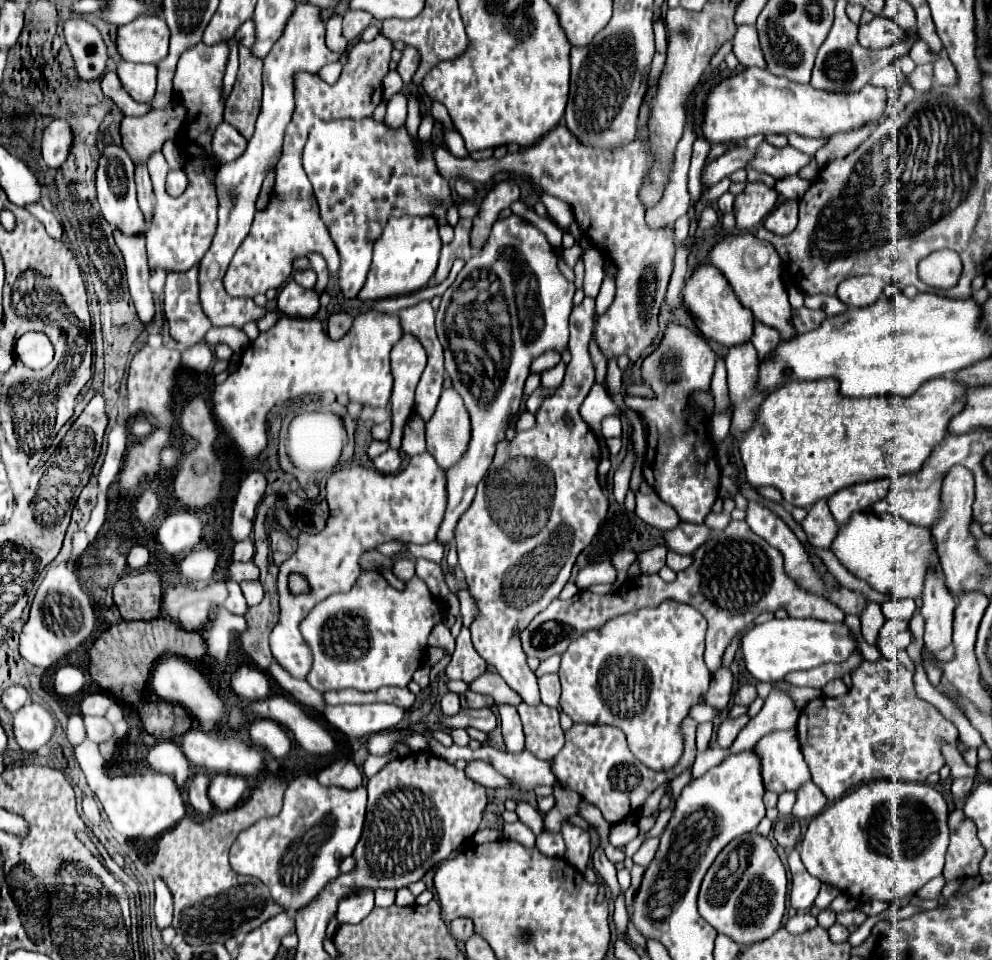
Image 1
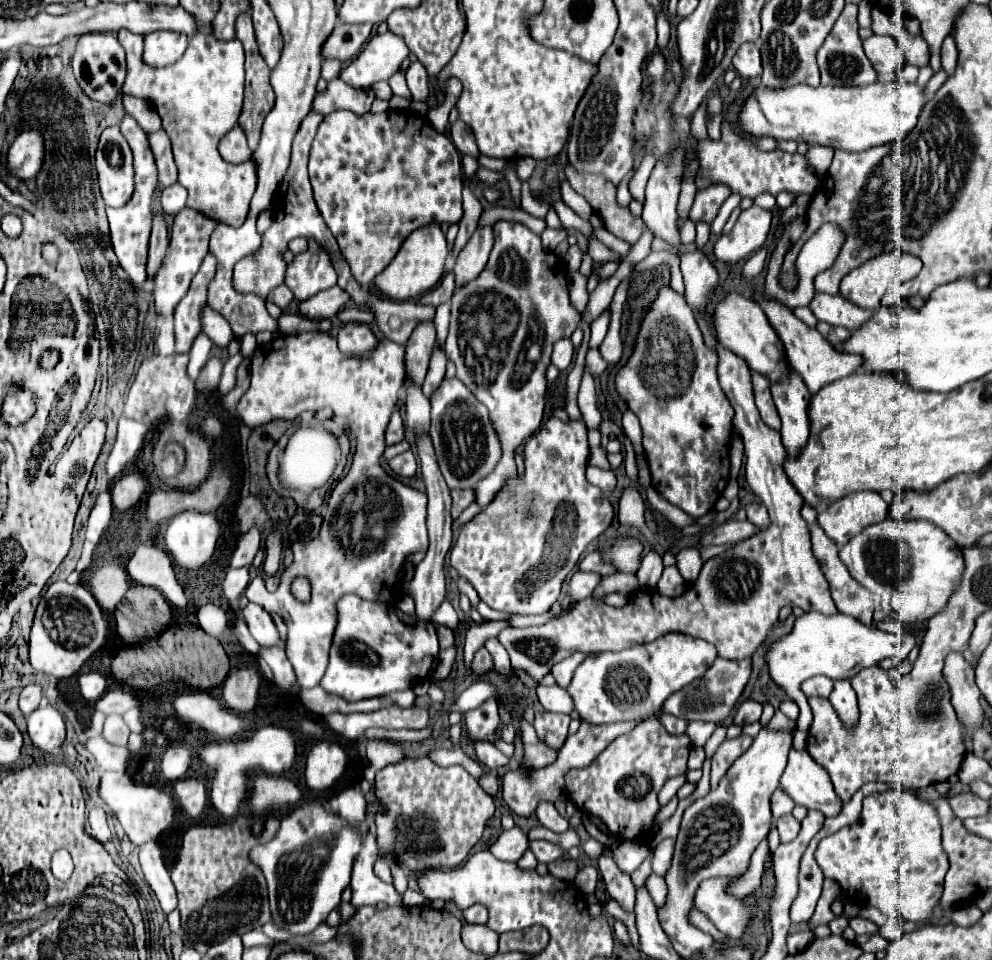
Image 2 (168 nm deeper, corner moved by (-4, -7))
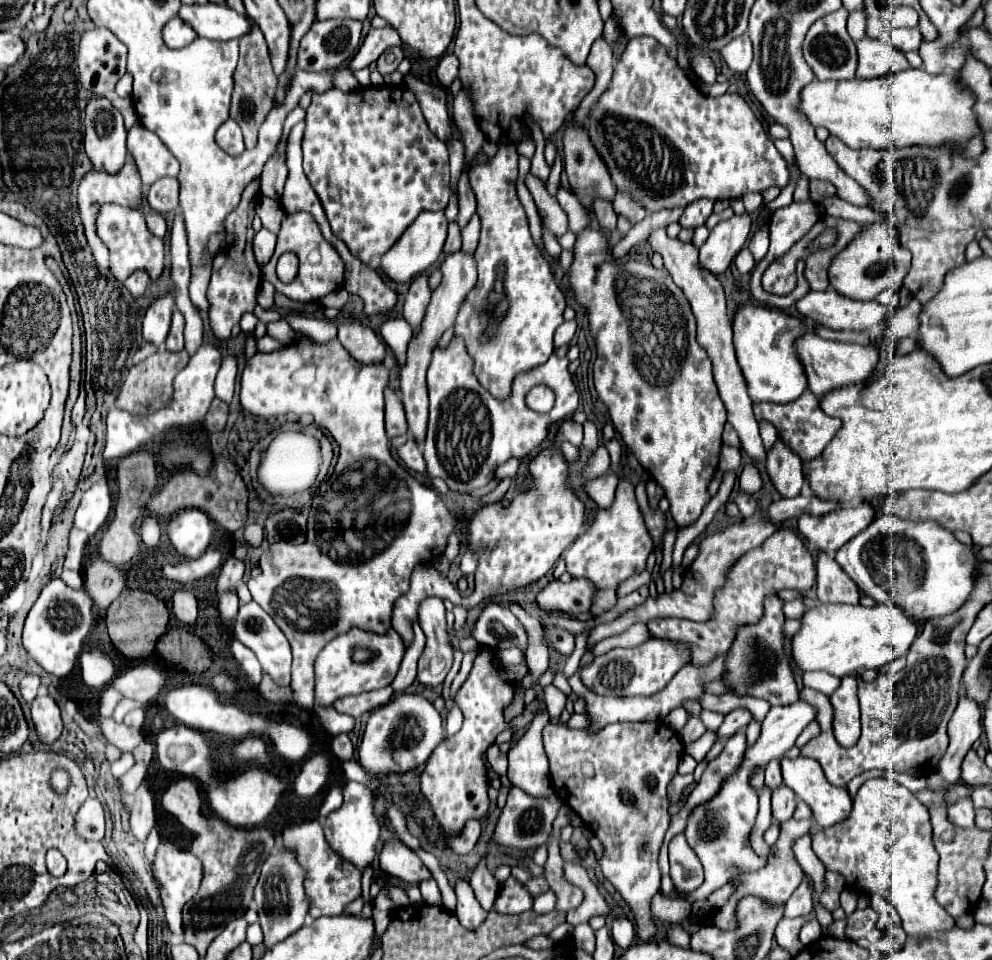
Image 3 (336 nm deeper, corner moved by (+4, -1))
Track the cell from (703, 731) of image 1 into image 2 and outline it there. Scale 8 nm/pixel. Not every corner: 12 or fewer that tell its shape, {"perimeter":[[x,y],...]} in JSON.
{"perimeter":[[688,722],[686,734],[702,748],[716,724]]}

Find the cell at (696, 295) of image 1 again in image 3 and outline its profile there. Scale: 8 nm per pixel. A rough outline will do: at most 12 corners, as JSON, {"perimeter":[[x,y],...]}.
{"perimeter":[[750,302],[732,316],[754,402],[788,404],[806,376],[794,340],[812,320]]}

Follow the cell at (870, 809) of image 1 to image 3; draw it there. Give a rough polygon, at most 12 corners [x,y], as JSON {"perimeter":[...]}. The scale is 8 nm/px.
{"perimeter":[[866,780],[850,816],[812,836],[828,870],[898,910],[906,934],[948,930],[934,898],[928,810]]}

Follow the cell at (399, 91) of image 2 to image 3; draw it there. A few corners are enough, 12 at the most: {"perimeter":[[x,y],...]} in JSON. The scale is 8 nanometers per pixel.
{"perimeter":[[390,48],[378,58],[378,72],[396,72],[404,58],[402,48]]}

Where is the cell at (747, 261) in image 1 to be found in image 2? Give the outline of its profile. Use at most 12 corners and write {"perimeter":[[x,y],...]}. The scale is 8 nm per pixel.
{"perimeter":[[756,296],[810,394],[854,374],[864,358],[838,352],[776,300]]}

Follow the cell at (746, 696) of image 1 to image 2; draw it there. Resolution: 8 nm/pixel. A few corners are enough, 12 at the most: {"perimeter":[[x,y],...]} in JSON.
{"perimeter":[[746,700],[736,710],[732,724],[760,720],[762,704]]}

